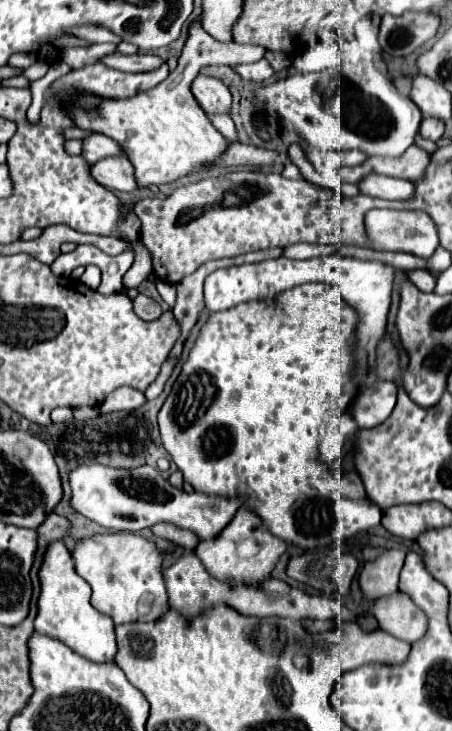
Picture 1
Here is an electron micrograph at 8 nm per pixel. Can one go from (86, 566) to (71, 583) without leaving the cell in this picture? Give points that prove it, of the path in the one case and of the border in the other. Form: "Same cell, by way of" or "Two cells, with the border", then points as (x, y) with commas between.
Two cells, with the border (72, 553), (77, 573), (91, 586), (91, 603), (93, 607), (112, 617), (116, 626)

